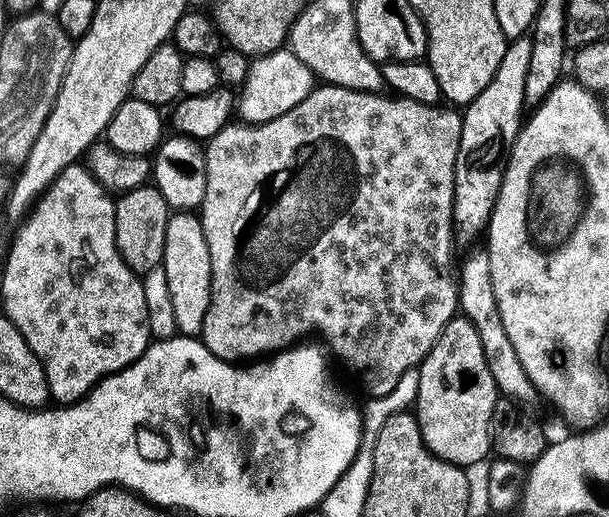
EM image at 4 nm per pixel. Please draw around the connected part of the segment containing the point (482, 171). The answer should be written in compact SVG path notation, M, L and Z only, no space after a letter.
M533 38L513 40L504 53L504 61L500 61L500 69L492 83L488 85L480 97L465 108L462 115L462 132L460 133L460 153L456 157L456 193L454 194L454 237L459 248L473 248L478 238L487 234L490 218L494 212L496 201L500 197L502 182L506 179L506 165L510 161L510 151L516 145L524 126L524 111L528 106L525 99L525 85L528 71L531 68Z

